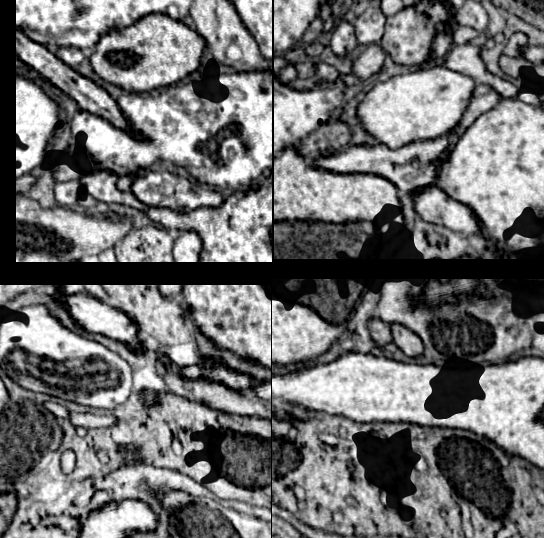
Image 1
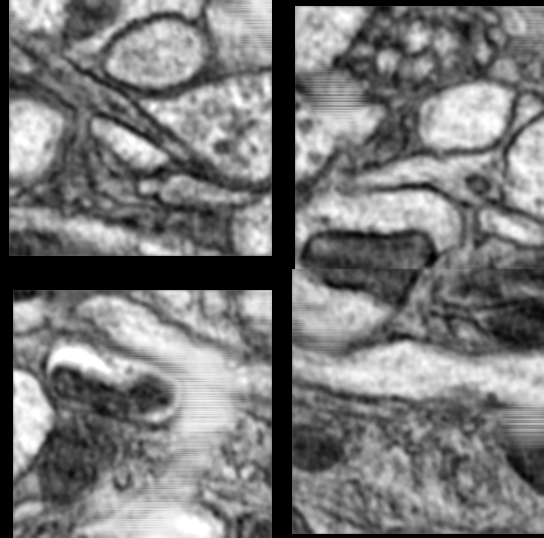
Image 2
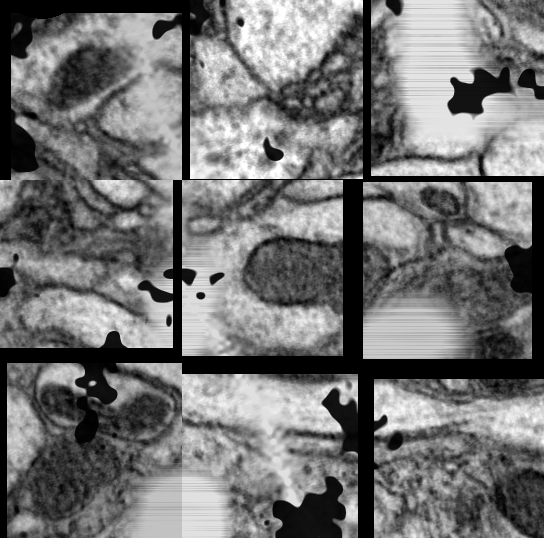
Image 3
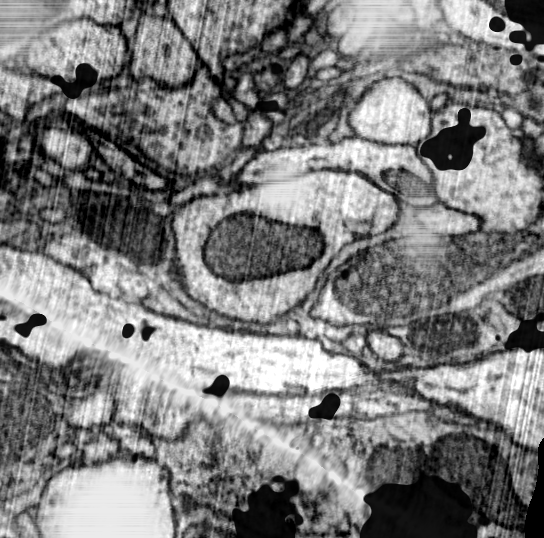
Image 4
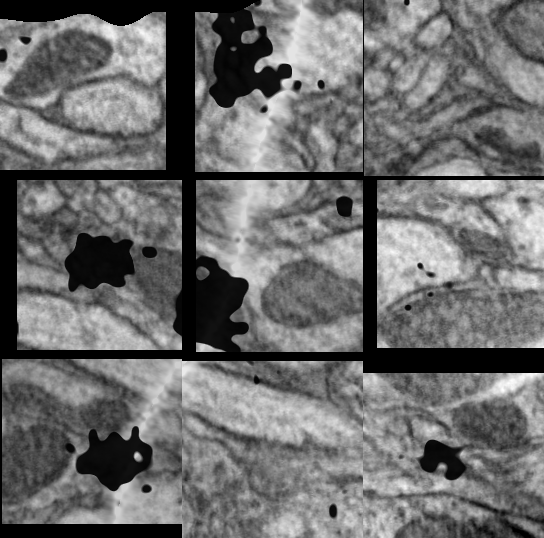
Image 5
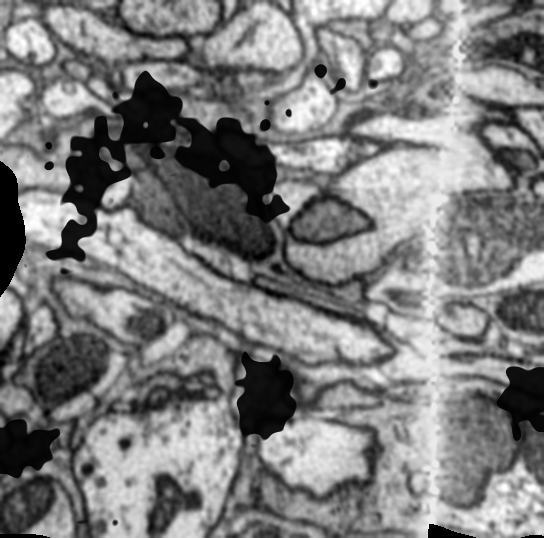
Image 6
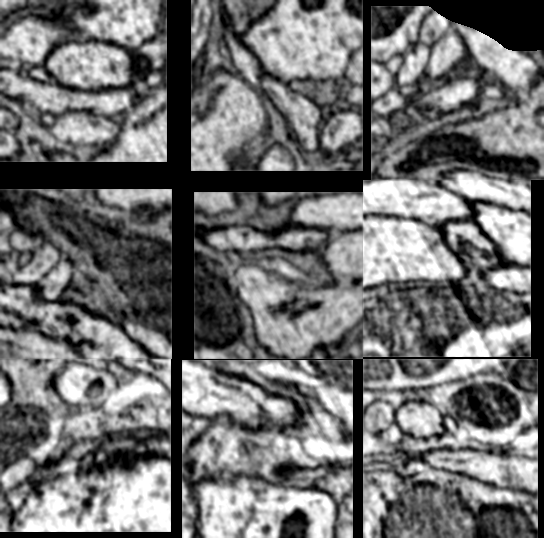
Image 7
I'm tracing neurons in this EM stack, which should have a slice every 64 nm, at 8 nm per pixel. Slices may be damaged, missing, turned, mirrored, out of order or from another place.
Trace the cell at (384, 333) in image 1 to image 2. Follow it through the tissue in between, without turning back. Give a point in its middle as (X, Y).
(438, 326)

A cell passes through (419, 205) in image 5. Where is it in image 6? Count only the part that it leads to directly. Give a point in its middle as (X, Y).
(500, 136)

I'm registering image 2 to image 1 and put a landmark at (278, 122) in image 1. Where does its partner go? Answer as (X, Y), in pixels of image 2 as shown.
(324, 139)

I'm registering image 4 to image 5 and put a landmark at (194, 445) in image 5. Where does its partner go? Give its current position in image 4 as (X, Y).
(173, 403)

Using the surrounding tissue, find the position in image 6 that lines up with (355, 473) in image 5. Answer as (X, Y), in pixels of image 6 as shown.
(390, 390)

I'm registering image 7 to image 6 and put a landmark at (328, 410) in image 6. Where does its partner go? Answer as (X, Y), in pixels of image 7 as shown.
(273, 480)

